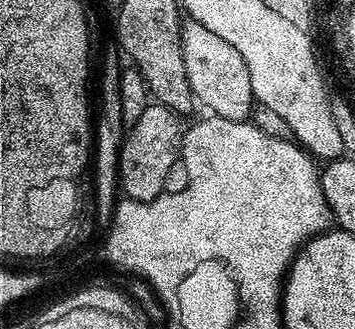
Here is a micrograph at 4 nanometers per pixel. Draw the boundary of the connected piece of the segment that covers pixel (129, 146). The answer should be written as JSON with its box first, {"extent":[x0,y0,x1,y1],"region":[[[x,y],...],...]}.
{"extent":[118,103,182,201],"region":[[[150,103],[132,129],[123,134],[118,150],[118,185],[130,201],[153,201],[164,192],[170,167],[182,157],[181,118],[159,103]]]}

